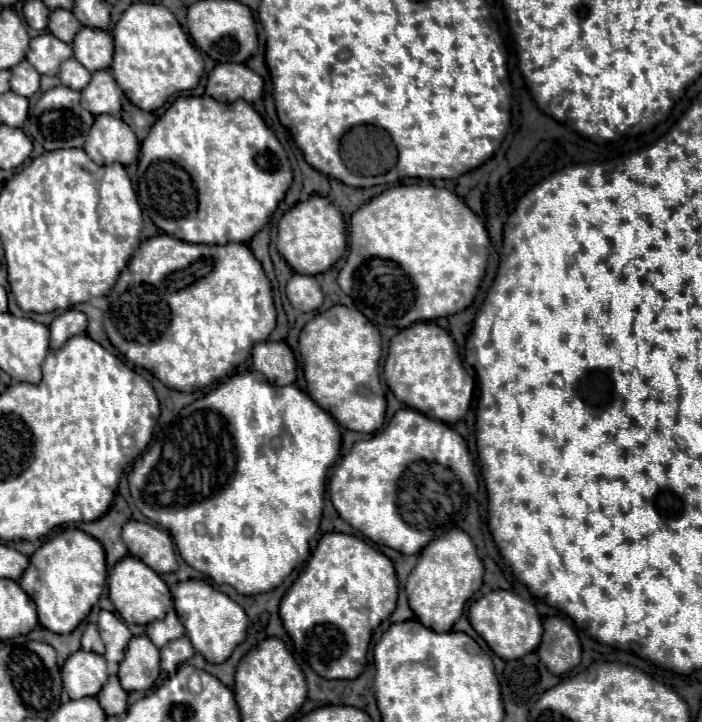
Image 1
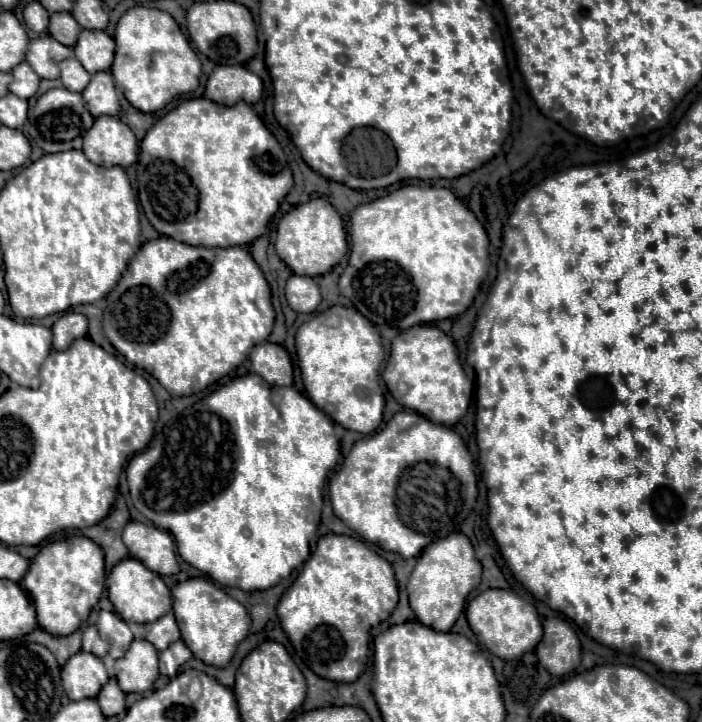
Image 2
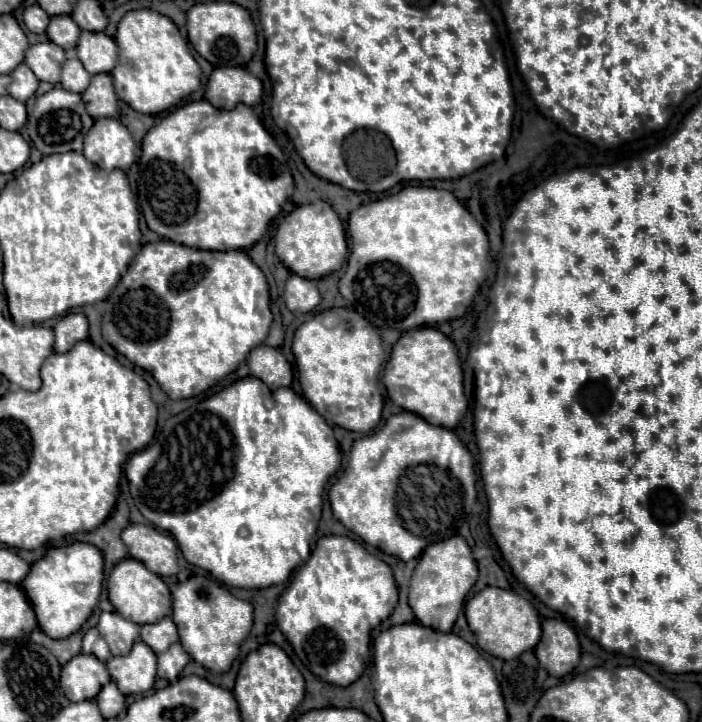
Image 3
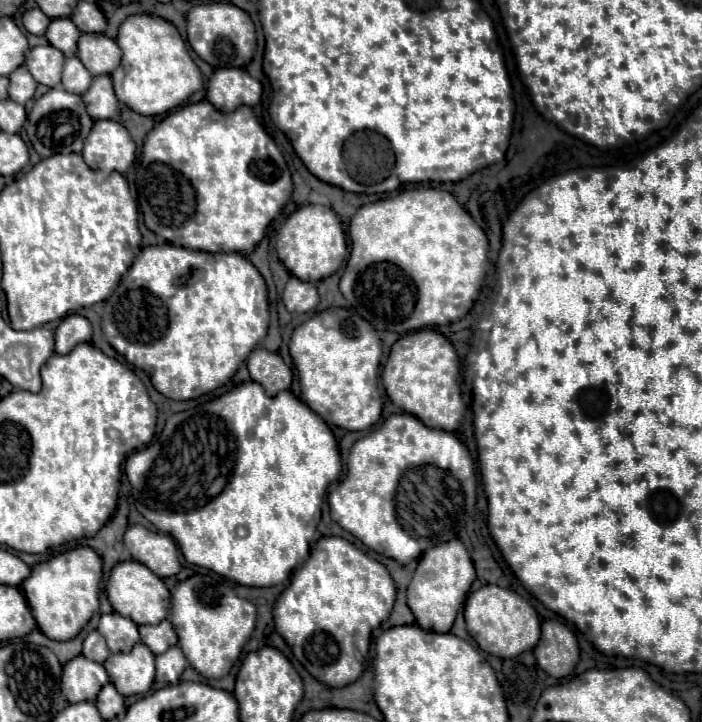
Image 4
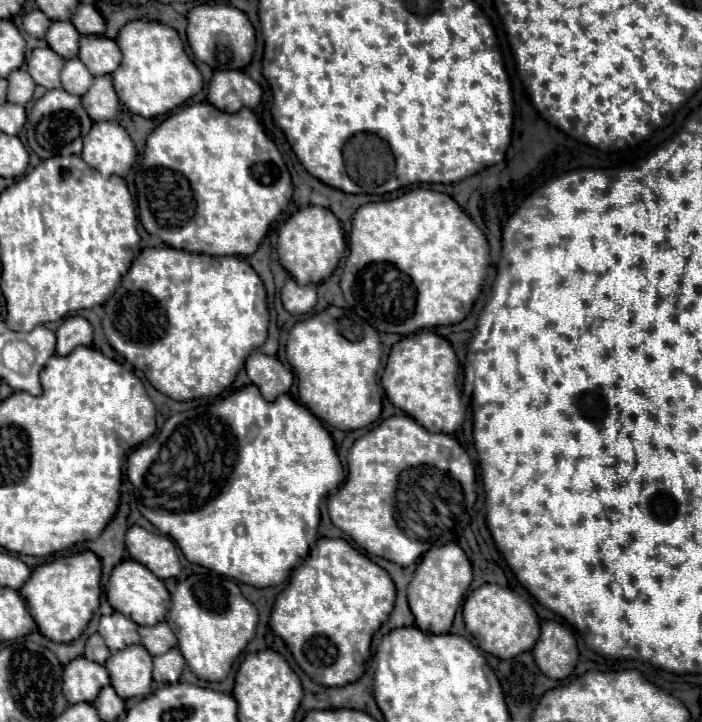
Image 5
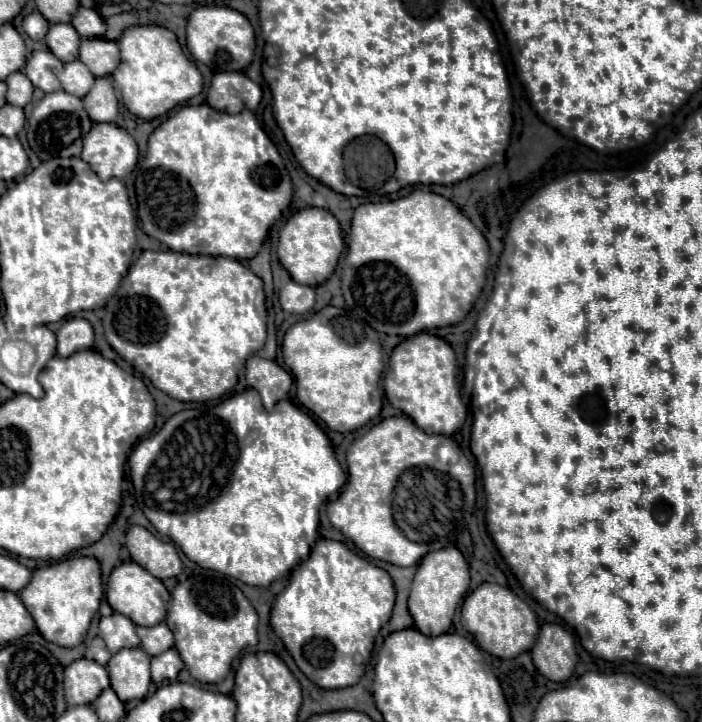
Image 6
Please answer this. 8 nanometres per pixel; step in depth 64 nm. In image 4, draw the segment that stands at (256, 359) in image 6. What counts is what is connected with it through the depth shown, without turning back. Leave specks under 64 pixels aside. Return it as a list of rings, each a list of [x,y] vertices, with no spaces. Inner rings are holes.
[[[256,348],[246,360],[250,378],[258,382],[268,396],[276,396],[280,390],[288,390],[292,384],[292,370],[276,352]]]

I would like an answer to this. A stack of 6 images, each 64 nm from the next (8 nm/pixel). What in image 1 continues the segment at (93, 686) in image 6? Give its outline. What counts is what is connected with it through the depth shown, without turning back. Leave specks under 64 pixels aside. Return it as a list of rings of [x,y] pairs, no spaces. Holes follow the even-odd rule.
[[[78,650],[62,666],[64,690],[72,700],[96,696],[106,680],[106,660],[96,652]]]

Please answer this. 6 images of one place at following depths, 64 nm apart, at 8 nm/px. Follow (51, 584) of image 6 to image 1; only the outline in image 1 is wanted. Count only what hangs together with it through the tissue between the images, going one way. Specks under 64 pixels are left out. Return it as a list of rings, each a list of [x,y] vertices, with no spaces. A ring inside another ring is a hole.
[[[64,530],[44,542],[30,558],[20,586],[34,600],[40,624],[56,634],[70,634],[96,606],[106,584],[106,558],[102,544],[82,530]]]

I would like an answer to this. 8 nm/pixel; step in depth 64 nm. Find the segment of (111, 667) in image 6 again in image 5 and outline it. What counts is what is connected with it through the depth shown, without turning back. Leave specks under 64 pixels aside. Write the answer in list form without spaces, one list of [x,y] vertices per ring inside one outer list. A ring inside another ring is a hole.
[[[142,644],[124,648],[106,660],[112,688],[122,700],[146,696],[152,684],[152,656]]]

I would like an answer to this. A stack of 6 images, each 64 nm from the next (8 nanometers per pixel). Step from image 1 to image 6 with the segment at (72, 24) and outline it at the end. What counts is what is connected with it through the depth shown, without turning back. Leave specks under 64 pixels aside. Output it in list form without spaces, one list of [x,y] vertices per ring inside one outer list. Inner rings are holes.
[[[52,24],[46,36],[46,44],[50,52],[62,62],[72,62],[78,58],[80,36],[72,24]]]

